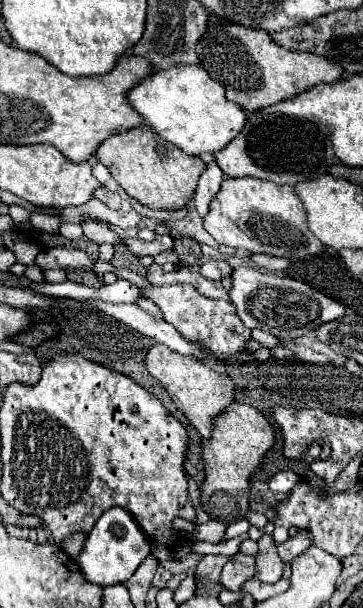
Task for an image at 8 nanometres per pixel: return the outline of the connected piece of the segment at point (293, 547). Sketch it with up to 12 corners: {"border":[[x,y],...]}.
{"border":[[297,535],[277,545],[283,561],[291,561],[303,553],[311,541]]}

